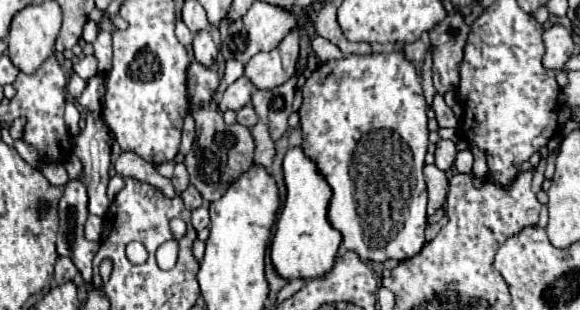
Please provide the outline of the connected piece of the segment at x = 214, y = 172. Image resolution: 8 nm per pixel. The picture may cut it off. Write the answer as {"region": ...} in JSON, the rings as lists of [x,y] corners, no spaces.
{"region":[[[200,108],[200,110],[192,112],[192,116],[196,120],[196,140],[194,140],[192,150],[186,154],[184,164],[190,174],[190,184],[198,188],[198,192],[204,196],[204,200],[214,202],[252,164],[254,138],[246,126],[242,126],[238,122],[226,124],[222,120],[222,112],[218,112],[218,110]]]}

